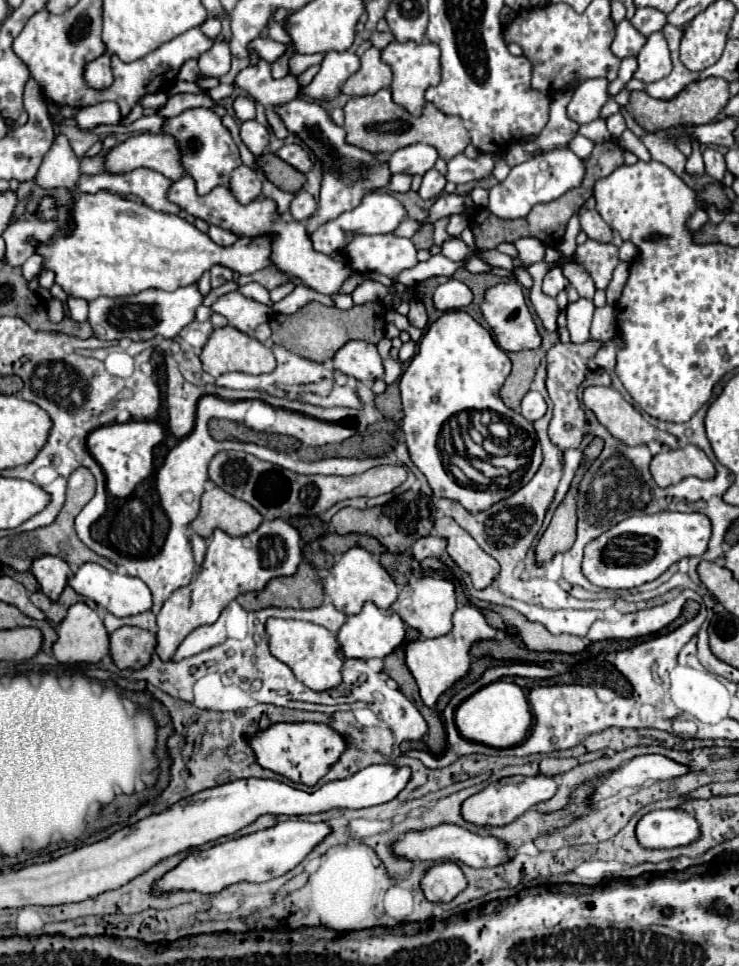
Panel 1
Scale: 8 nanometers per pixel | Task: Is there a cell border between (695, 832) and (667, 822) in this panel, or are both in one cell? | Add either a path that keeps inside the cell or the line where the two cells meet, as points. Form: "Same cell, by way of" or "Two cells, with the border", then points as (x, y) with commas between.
Same cell, by way of (679, 827)

